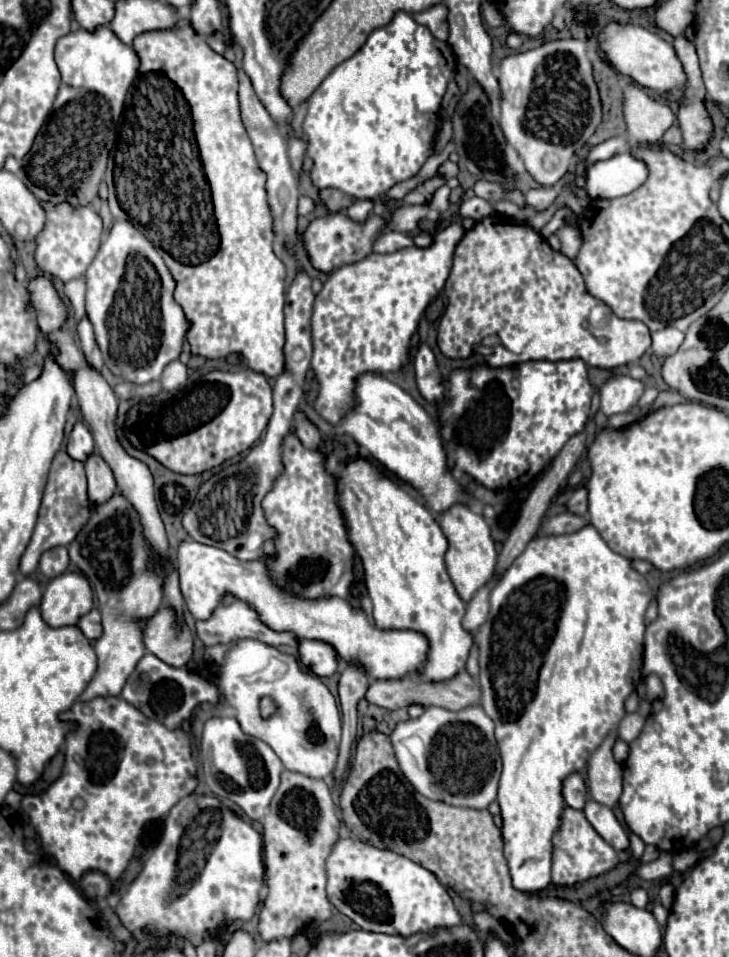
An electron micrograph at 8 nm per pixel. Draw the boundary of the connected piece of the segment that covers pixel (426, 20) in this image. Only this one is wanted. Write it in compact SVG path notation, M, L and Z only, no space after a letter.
M435 4L423 12L417 12L413 16L419 24L427 26L431 30L431 34L437 38L437 40L447 40L449 36L449 28L447 28L447 8L443 4Z

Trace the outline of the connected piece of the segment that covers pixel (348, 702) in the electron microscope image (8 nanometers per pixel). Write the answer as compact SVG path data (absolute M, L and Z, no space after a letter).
M349 662L341 668L341 680L339 680L339 698L343 708L343 740L339 748L339 762L335 770L335 778L343 778L349 766L349 754L351 744L355 742L355 728L357 728L357 704L365 698L365 692L371 684L371 678L365 674L365 670L359 664Z

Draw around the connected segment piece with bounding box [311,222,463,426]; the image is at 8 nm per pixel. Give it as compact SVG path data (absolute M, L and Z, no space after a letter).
M461 222L439 230L433 236L433 244L429 248L403 248L393 254L369 254L367 258L345 264L331 274L331 278L323 284L323 290L315 296L313 318L311 318L311 336L313 336L313 360L311 368L319 382L319 394L315 400L315 412L327 420L329 424L337 424L347 410L351 410L355 396L355 380L363 372L397 372L407 362L407 344L417 330L419 318L431 298L435 298L449 276L451 260L455 246L463 238Z

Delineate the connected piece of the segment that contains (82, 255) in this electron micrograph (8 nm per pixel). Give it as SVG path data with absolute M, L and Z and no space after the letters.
M67 200L59 204L41 202L41 206L45 210L45 226L35 238L37 268L49 274L51 278L59 278L61 282L81 278L101 246L101 238L103 238L101 216L93 210L93 206L73 206Z

